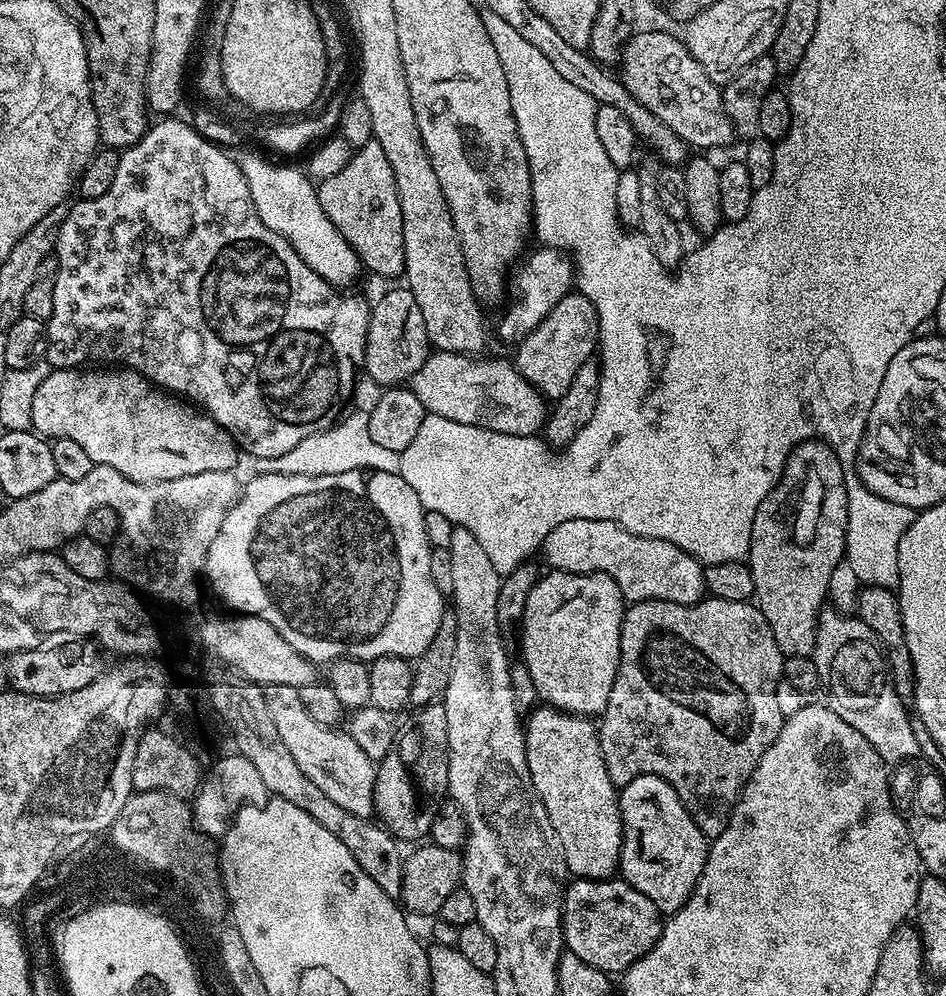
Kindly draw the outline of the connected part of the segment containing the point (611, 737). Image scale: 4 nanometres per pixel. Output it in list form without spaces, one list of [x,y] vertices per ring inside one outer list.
[[[705,598],[696,604],[679,604],[665,600],[637,600],[629,603],[624,609],[624,621],[620,631],[620,661],[618,674],[614,678],[614,690],[610,690],[610,702],[606,702],[606,710],[598,720],[600,745],[606,762],[606,770],[610,774],[613,784],[623,786],[634,782],[634,778],[654,774],[668,780],[680,793],[680,800],[686,806],[694,822],[702,830],[705,838],[715,838],[726,830],[730,814],[734,810],[740,792],[746,786],[750,774],[758,766],[762,754],[778,738],[784,725],[785,716],[778,710],[776,691],[784,674],[784,658],[778,642],[774,642],[774,634],[760,613],[755,603],[726,602],[715,598]]]

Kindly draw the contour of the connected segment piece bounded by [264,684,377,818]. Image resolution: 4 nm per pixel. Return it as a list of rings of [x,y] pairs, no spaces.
[[[270,684],[264,688],[266,710],[274,721],[282,742],[286,742],[286,750],[298,762],[298,770],[326,794],[342,810],[350,810],[350,814],[368,818],[373,815],[376,799],[374,798],[374,782],[377,765],[366,756],[365,751],[354,742],[347,731],[321,726],[314,722],[310,714],[306,714],[306,706],[302,706],[300,689],[294,686],[278,686]]]

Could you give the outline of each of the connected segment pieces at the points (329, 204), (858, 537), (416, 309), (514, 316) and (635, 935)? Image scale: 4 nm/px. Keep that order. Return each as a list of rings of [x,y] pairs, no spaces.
[[[371,140],[355,149],[350,162],[346,162],[338,174],[319,181],[318,191],[326,218],[330,218],[342,238],[350,242],[361,265],[376,276],[403,277],[406,250],[402,242],[402,206],[398,206],[394,170],[390,170],[390,161],[382,146],[378,146],[376,140]]]
[[[845,471],[844,478],[849,500],[846,568],[861,580],[861,585],[895,589],[900,583],[898,544],[902,542],[902,534],[906,534],[912,525],[913,509],[878,498],[860,481],[855,471]]]
[[[406,286],[392,288],[377,304],[371,305],[368,314],[368,333],[366,334],[366,350],[364,351],[363,371],[368,371],[368,376],[380,386],[400,386],[411,381],[418,370],[422,370],[422,362],[430,354],[428,335],[426,334],[426,321],[422,318],[422,306],[418,306],[414,294]]]
[[[540,246],[537,249],[537,252],[529,251],[515,269],[516,281],[513,284],[511,281],[510,284],[512,305],[500,320],[500,336],[504,340],[523,340],[526,334],[530,334],[530,330],[538,326],[538,322],[542,322],[542,318],[546,318],[546,314],[550,314],[550,310],[554,310],[554,306],[558,306],[558,302],[562,302],[564,296],[573,291],[574,265],[571,255],[547,246]]]
[[[576,878],[564,890],[562,926],[565,949],[586,962],[586,966],[594,966],[609,974],[623,974],[658,942],[662,914],[646,894],[634,890],[623,879]]]

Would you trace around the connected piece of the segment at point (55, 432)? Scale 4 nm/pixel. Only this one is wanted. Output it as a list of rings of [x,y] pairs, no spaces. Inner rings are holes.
[[[127,366],[117,367],[115,370],[96,370],[100,372],[84,372],[88,370],[81,370],[80,368],[58,368],[53,370],[47,378],[42,382],[42,386],[38,386],[37,393],[34,394],[34,414],[32,415],[32,428],[35,429],[39,435],[45,438],[51,438],[53,441],[58,439],[69,439],[71,441],[78,442],[79,446],[82,446],[83,450],[89,454],[90,458],[93,460],[94,464],[101,464],[102,466],[110,466],[114,470],[118,470],[118,474],[122,474],[126,478],[130,478],[134,482],[142,482],[143,484],[153,484],[154,482],[166,482],[170,478],[186,478],[186,474],[202,474],[206,470],[222,470],[223,472],[231,472],[237,466],[236,459],[242,456],[241,449],[238,447],[236,440],[233,436],[229,434],[222,426],[218,426],[218,422],[214,422],[208,417],[207,412],[201,410],[199,407],[193,406],[191,403],[185,402],[181,397],[165,390],[162,388],[157,388],[151,380],[147,380],[146,377],[141,372],[133,372],[131,368]]]

